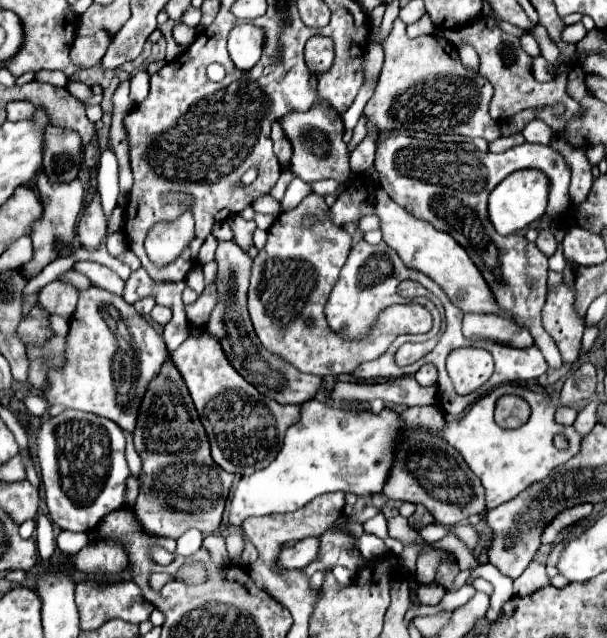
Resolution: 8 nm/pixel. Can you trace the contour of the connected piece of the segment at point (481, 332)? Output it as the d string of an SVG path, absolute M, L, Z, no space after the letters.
M466 313L462 329L464 329L466 337L492 339L492 341L512 345L512 347L530 347L530 345L534 345L534 339L530 337L530 331L526 327L518 325L512 319L494 315L494 313L490 313L490 315Z

